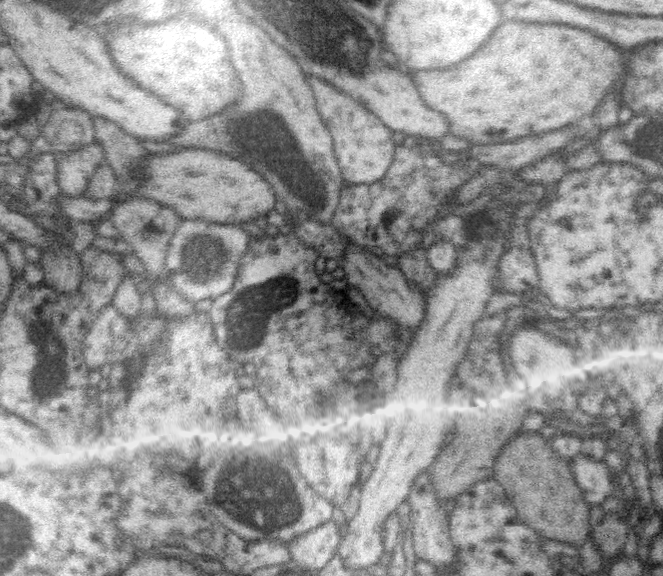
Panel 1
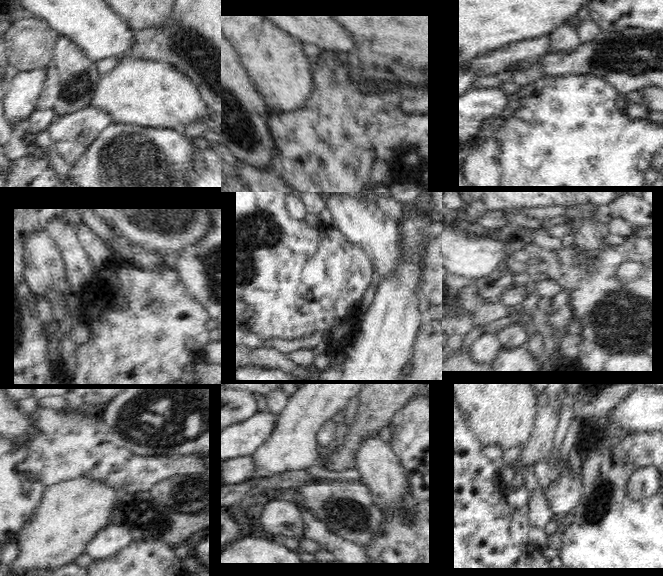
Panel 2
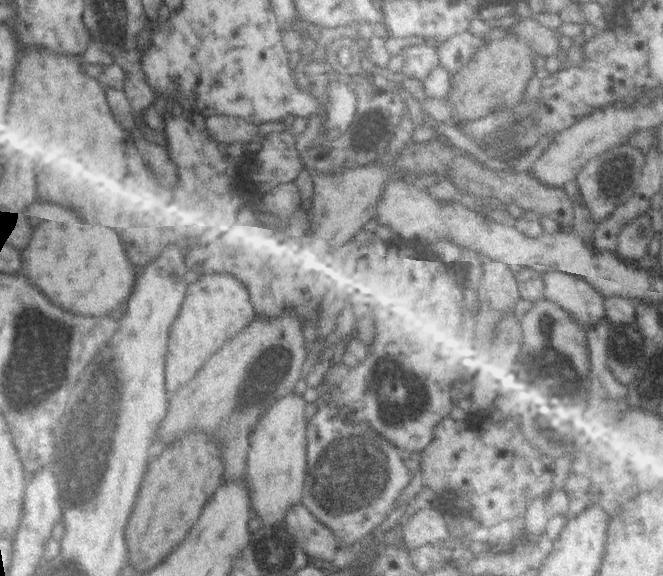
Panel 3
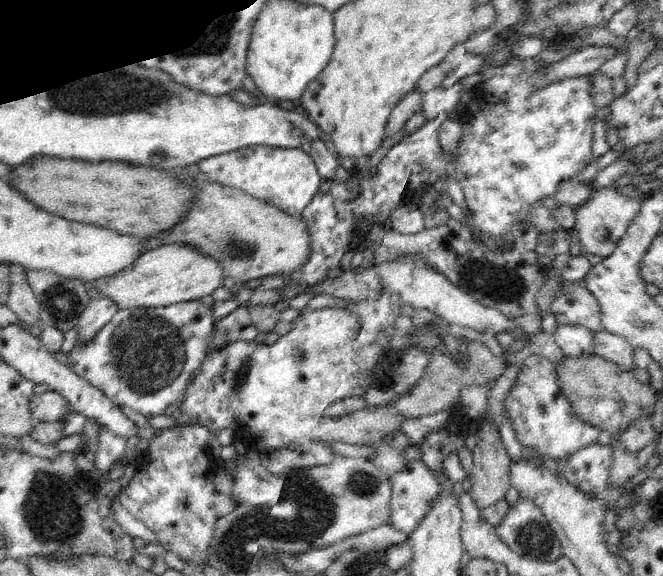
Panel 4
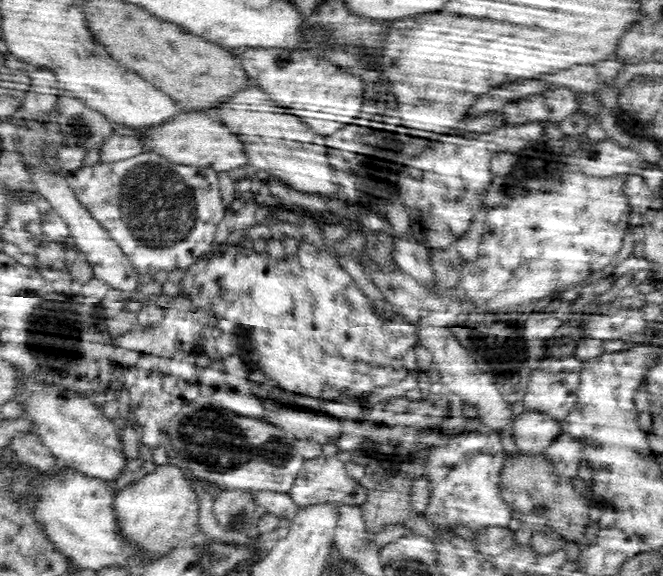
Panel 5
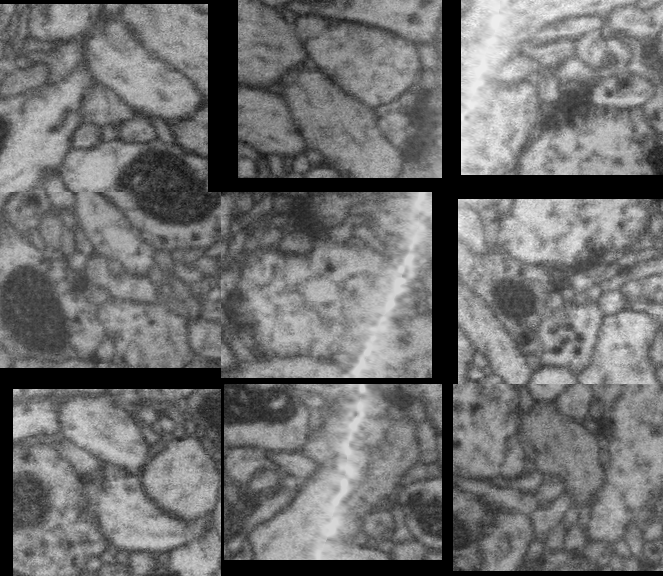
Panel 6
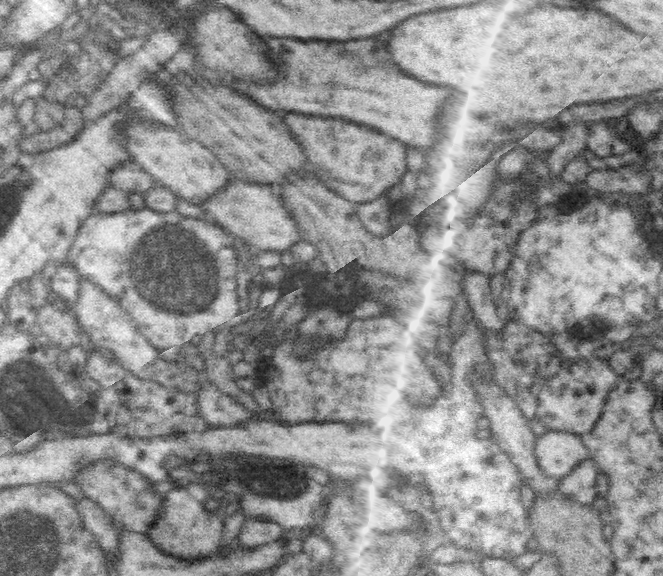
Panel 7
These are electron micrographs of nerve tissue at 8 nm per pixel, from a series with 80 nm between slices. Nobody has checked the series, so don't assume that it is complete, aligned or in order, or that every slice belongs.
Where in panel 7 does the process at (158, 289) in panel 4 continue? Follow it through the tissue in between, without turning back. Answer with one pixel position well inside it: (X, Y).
(250, 211)

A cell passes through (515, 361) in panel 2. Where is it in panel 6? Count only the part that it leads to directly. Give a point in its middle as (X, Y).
(575, 403)

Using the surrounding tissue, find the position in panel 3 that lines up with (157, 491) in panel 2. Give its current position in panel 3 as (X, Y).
(627, 379)

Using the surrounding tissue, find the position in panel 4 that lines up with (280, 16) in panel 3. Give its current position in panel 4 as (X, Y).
(575, 174)

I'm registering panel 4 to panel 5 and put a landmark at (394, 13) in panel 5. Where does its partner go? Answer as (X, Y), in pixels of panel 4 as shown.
(305, 79)

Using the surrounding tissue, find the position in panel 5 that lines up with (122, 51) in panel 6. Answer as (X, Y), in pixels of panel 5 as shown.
(103, 71)

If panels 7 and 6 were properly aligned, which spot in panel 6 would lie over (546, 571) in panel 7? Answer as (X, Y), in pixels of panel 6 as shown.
(545, 497)

